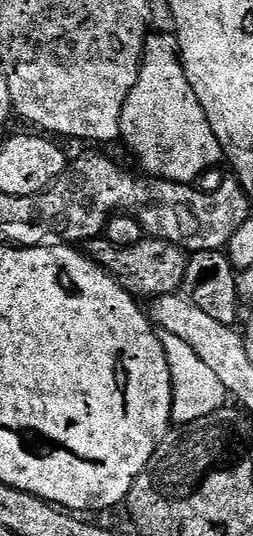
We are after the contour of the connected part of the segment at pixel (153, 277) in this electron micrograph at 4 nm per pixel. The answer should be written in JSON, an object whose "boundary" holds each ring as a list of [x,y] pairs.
{"boundary":[[[97,238],[87,241],[86,255],[109,276],[120,281],[122,287],[137,298],[171,296],[180,287],[183,279],[186,256],[181,249],[165,240],[141,238],[130,246],[114,246],[110,241]]]}

